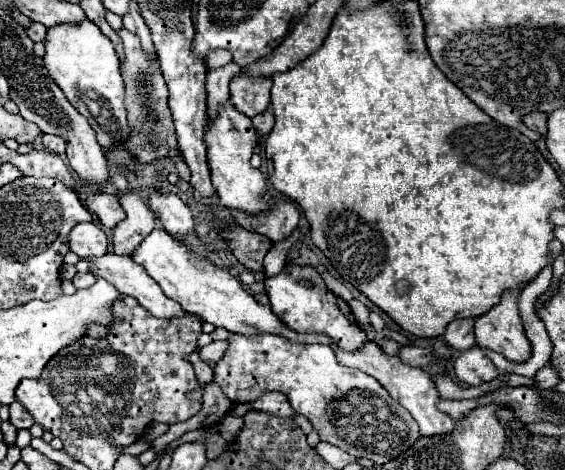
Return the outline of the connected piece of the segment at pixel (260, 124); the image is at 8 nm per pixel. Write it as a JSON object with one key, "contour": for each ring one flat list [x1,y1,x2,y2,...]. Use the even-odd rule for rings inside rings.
{"contour":[[268,106,268,108,266,108,266,112,262,112,262,114,254,116,254,118,252,118,252,122,254,122,256,130,260,132,260,136,270,134,270,130,274,128,274,112,272,112,272,106]]}

